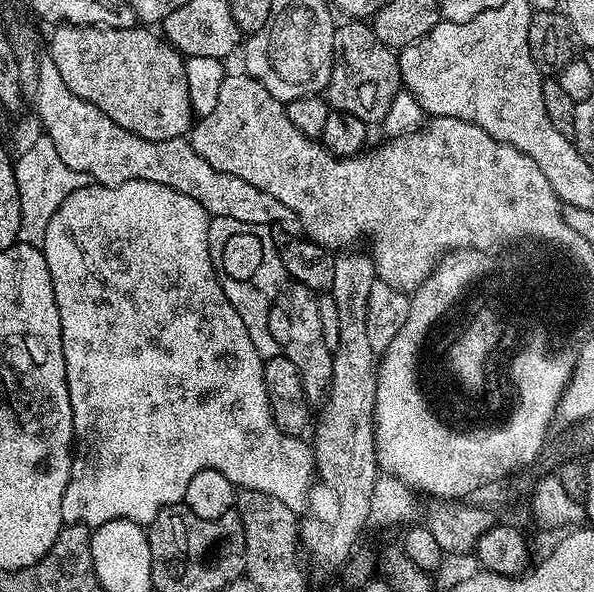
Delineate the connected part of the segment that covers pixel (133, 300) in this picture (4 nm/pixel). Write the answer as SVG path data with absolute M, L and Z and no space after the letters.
M130 180L112 188L106 188L103 184L92 182L87 188L77 189L61 202L61 206L58 206L57 212L50 219L49 226L45 228L45 240L41 251L45 262L49 266L49 274L53 282L53 294L57 298L57 310L61 318L61 342L63 343L63 353L65 354L65 374L67 375L69 402L73 410L73 430L75 431L71 458L71 481L65 486L65 494L61 498L61 518L64 524L85 524L88 528L94 530L105 522L132 520L138 524L150 526L153 518L157 518L157 514L161 509L167 508L171 504L183 504L183 495L185 494L185 489L189 486L189 481L192 480L193 474L201 474L201 470L217 470L221 474L225 474L225 478L229 478L229 482L233 482L236 489L248 488L249 490L257 490L261 494L269 494L269 498L277 498L277 502L285 502L285 506L289 506L289 510L293 510L296 514L302 513L306 509L307 500L311 496L311 486L317 480L313 448L308 441L306 444L306 439L285 434L279 429L277 422L273 422L273 414L269 406L269 394L265 390L265 378L263 377L265 361L262 356L257 354L253 341L249 338L249 330L245 330L245 322L241 322L241 314L237 314L237 310L233 310L229 298L225 298L225 290L221 286L219 276L215 273L215 267L211 261L211 255L209 254L210 221L211 216L205 210L205 206L201 206L201 202L189 198L189 194L181 194L181 190L173 190L169 186L161 186L157 182Z

